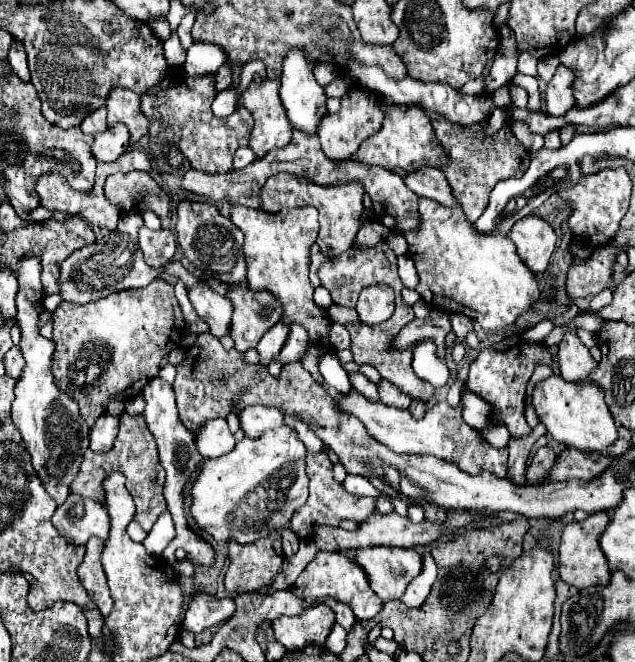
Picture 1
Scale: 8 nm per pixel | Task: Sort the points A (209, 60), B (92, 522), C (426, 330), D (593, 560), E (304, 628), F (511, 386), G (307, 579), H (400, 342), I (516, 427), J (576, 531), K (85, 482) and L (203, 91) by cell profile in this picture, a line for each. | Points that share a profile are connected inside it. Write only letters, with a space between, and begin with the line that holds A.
A
B
C H
D J
E
F I
G
K
L

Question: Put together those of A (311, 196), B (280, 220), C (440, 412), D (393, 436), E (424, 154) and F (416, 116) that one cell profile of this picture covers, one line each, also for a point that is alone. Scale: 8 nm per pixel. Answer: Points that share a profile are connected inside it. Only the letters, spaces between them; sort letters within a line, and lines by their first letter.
A
B
C D
E F

